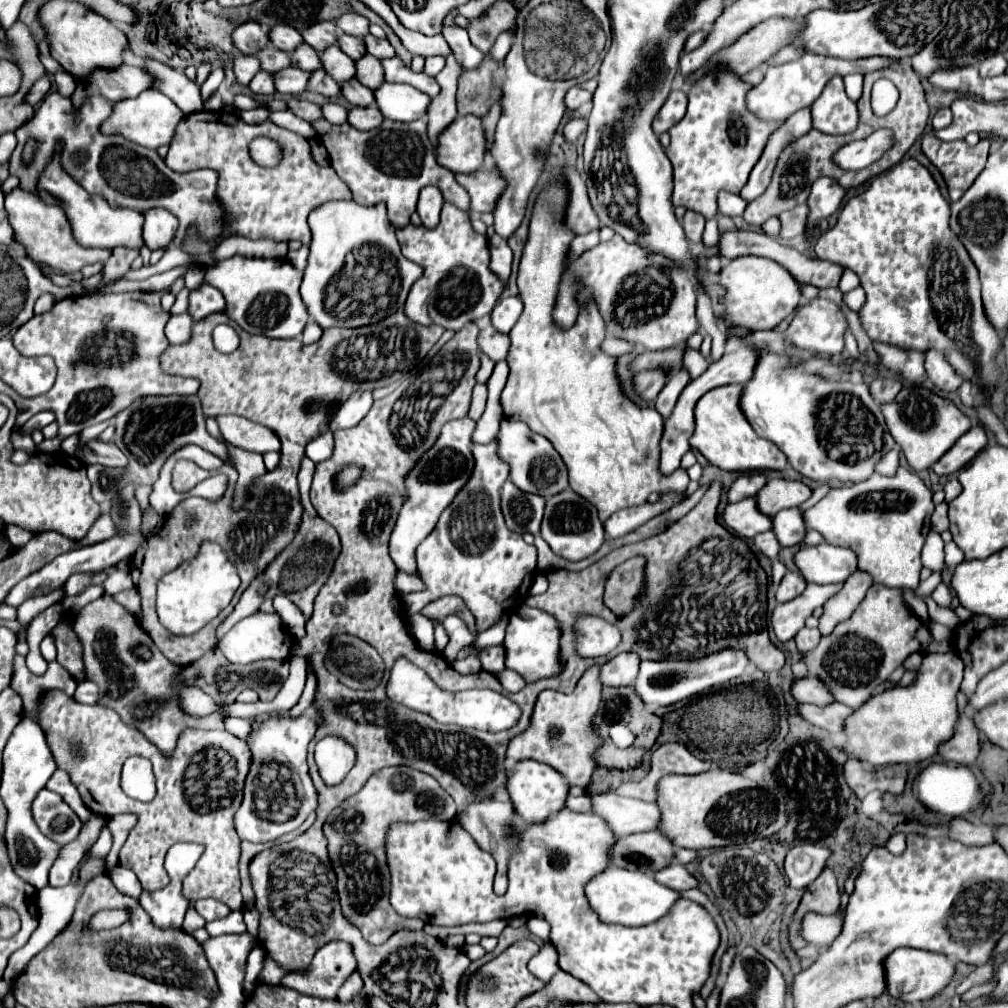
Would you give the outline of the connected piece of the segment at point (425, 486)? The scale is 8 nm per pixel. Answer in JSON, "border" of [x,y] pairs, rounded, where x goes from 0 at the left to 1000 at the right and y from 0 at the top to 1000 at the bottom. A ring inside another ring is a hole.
{"border":[[[466,414],[444,418],[433,441],[417,455],[417,459],[407,467],[403,475],[405,495],[399,501],[393,523],[387,531],[387,553],[393,559],[393,563],[399,564],[401,568],[413,570],[413,553],[411,553],[413,543],[425,533],[425,529],[429,529],[433,517],[437,515],[437,509],[448,499],[448,493],[452,493],[452,489],[464,479],[464,473],[468,471],[470,453],[466,434],[470,424],[472,418],[468,418]]]}

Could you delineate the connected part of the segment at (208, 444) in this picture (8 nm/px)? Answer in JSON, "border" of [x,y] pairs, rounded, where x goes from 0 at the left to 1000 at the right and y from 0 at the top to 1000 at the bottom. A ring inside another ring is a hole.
{"border":[[[196,392],[187,394],[145,394],[131,400],[125,408],[115,412],[115,439],[127,451],[127,467],[121,467],[117,477],[109,475],[109,481],[151,481],[159,469],[163,457],[187,439],[194,439],[204,447],[216,451],[224,461],[232,461],[228,455],[226,439],[210,434],[202,422],[204,414]]]}

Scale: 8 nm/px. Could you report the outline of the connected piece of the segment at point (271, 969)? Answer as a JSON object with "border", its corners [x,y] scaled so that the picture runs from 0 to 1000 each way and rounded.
{"border":[[[268,949],[264,951],[264,955],[262,955],[262,961],[260,961],[260,965],[258,965],[258,973],[266,973],[266,975],[278,975],[278,971],[284,967],[284,963],[278,959],[278,957],[274,957],[274,953],[270,953]]]}

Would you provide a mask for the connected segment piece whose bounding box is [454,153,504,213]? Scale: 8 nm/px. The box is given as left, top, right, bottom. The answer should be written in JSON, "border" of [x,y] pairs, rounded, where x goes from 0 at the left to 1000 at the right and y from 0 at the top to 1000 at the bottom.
{"border":[[[486,152],[482,153],[476,170],[468,174],[452,172],[452,180],[464,189],[468,207],[466,211],[488,211],[496,191],[500,189],[500,178],[496,176],[494,168]]]}

